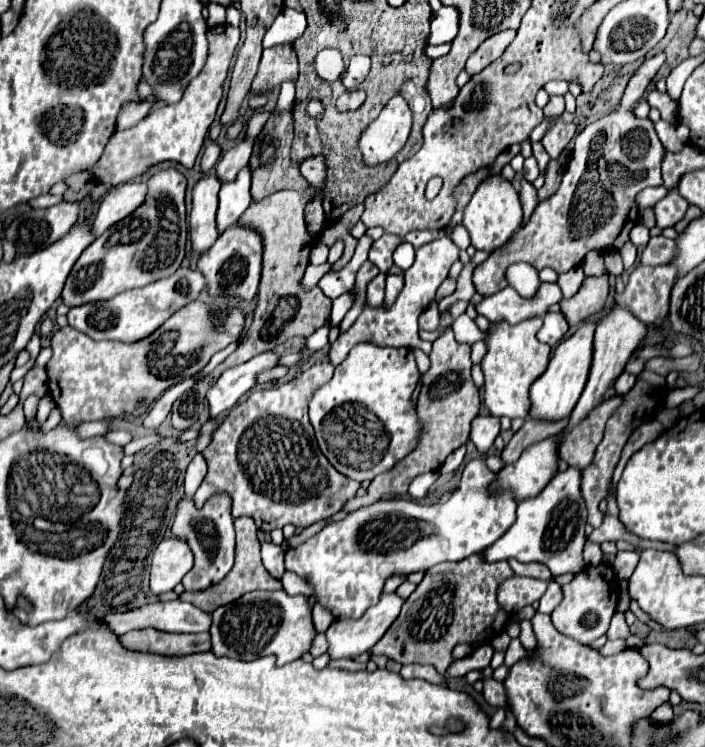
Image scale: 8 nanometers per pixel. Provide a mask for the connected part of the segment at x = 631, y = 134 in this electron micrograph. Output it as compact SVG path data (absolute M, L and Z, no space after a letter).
M657 53L647 59L631 77L619 109L587 125L575 137L573 159L565 167L557 193L539 201L527 225L521 227L503 247L495 249L489 259L475 267L473 283L477 293L491 295L501 291L507 285L505 267L509 263L527 261L535 269L551 267L557 273L565 273L581 265L583 257L591 249L621 249L621 245L629 239L631 225L637 221L635 195L645 187L663 183L663 145L655 133L653 121L649 117L639 119L633 113L663 61L665 53Z

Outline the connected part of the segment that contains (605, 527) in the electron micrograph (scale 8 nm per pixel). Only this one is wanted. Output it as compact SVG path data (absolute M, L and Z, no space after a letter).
M602 500L599 504L599 508L603 509L605 513L605 521L601 527L593 529L593 533L587 537L589 543L603 543L603 541L617 541L617 539L625 539L627 543L635 545L637 551L643 551L643 549L663 549L663 551L675 551L675 545L673 543L661 543L661 541L649 541L649 539L641 539L637 535L633 535L621 521L617 515L609 515L607 513L607 502Z

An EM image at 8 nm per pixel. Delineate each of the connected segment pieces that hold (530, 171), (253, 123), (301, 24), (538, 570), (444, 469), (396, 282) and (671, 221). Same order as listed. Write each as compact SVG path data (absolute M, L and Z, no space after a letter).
M531 155L529 159L525 159L525 167L523 167L523 177L527 181L535 181L539 177L539 165L537 165L537 159Z
M263 109L255 111L247 123L245 137L249 137L249 139L257 139L257 135L261 133L261 129L263 129L263 125L267 123L269 115L271 115L271 111L263 111Z
M283 9L275 23L269 27L263 47L273 47L273 45L293 45L295 37L301 37L301 33L307 27L307 19L301 11L295 9Z
M509 559L511 569L517 575L525 575L525 577L537 577L537 579L549 579L549 569L543 563L521 563L517 559Z
M463 445L451 453L440 468L442 474L456 471L462 464L466 454L466 446Z
M387 275L387 287L385 287L385 307L387 309L395 303L401 289L403 289L403 277L401 275Z
M677 187L669 189L667 195L653 207L655 211L655 217L657 217L657 227L663 229L663 227L671 227L675 225L687 211L687 199L679 195Z

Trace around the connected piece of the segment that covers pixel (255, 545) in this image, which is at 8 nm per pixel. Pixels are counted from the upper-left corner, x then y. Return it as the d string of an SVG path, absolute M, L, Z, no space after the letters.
M247 516L235 519L235 565L233 565L233 569L229 571L229 575L227 575L223 581L219 581L219 583L215 583L215 585L211 585L211 587L207 587L207 589L203 589L203 591L191 591L191 593L189 593L189 591L183 591L183 593L179 595L179 599L181 599L181 601L189 601L189 603L193 603L195 607L199 607L199 609L211 613L211 611L217 609L219 605L231 603L231 601L239 599L241 595L245 595L245 593L249 593L249 591L255 591L255 589L267 589L267 591L269 591L269 589L281 589L279 579L271 577L271 575L267 573L267 569L263 567L263 561L261 561L261 555L259 555L259 541L257 541L257 535L255 535L255 525L253 518Z

